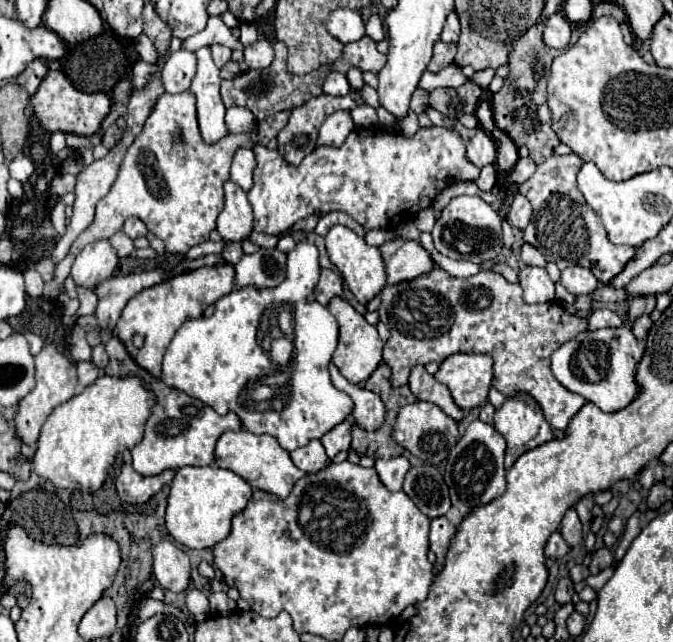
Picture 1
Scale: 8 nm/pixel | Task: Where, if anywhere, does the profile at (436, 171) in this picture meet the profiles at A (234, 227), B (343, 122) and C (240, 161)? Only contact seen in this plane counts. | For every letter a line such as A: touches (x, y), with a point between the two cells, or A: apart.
A: touches (252, 210)
B: touches (341, 145)
C: touches (254, 168)

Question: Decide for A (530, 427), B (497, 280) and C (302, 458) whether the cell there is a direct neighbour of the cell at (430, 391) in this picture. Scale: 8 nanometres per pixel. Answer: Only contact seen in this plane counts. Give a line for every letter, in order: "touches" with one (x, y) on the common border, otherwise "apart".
A: apart
B: touches (411, 369)
C: apart

